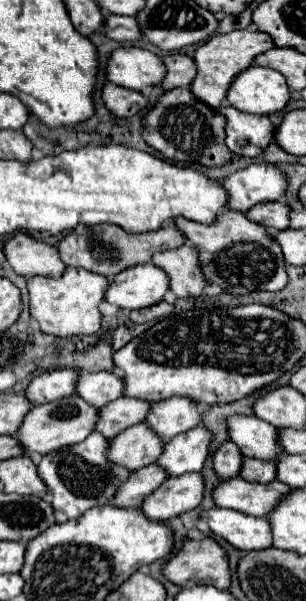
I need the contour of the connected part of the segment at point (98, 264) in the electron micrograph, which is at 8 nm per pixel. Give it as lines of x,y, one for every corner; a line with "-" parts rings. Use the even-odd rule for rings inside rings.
79,224
73,232
69,232
59,242
59,254
67,266
85,268
85,270
103,274
107,278
113,278
115,274
119,274
131,266
151,262
153,254
157,254
157,252
173,250
173,248
179,248
183,244
185,244
183,232
175,224
169,224
169,226
159,228
155,232
145,232
145,234
127,232
115,224
97,224
97,226

